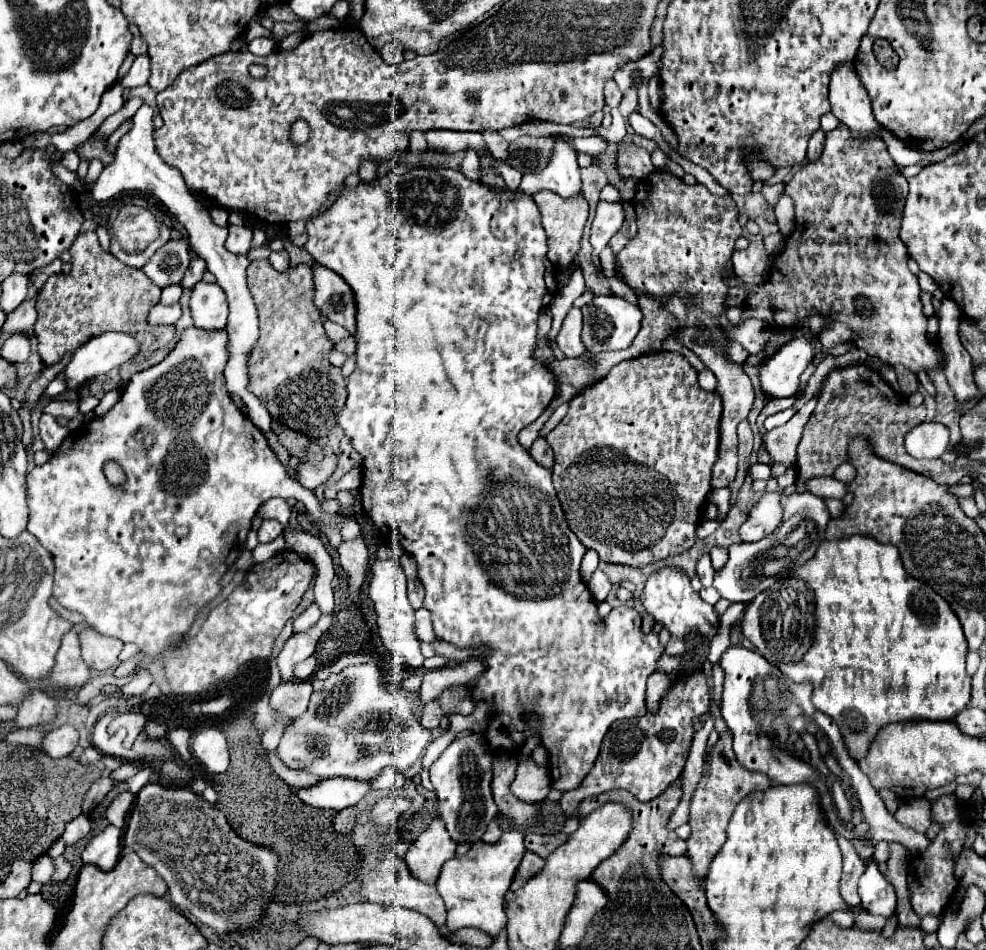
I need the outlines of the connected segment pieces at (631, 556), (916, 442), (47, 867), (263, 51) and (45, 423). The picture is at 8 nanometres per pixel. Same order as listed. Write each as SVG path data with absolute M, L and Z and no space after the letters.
M649 352L639 358L625 360L609 370L609 374L591 386L583 388L571 402L567 416L545 436L549 446L555 452L555 466L553 466L553 486L561 500L565 518L569 528L579 536L579 542L595 550L603 562L611 564L625 564L625 566L645 566L651 562L659 562L677 554L683 554L693 548L697 536L695 530L701 522L701 506L707 502L711 494L711 468L715 466L717 452L719 452L719 424L721 424L721 400L717 392L705 392L697 384L697 372L679 352Z
M923 422L905 436L905 450L913 458L941 458L949 448L949 430L939 422Z
M43 854L39 860L35 860L33 864L33 870L31 870L31 878L33 882L39 882L39 884L47 884L51 880L51 876L55 874L55 862L53 858L47 854Z
M255 38L247 44L247 50L253 54L259 54L259 56L267 56L275 50L275 42L271 38Z
M51 414L41 416L41 420L39 420L39 438L43 440L47 452L53 454L59 448L59 444L65 440L67 434L69 434L69 428L61 426L55 416L51 416Z

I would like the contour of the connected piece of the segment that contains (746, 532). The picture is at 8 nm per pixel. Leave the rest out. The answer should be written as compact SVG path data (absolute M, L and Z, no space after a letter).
M793 486L781 492L765 492L763 498L749 510L745 524L739 528L743 542L757 542L763 536L771 534L783 520L781 500L795 492Z

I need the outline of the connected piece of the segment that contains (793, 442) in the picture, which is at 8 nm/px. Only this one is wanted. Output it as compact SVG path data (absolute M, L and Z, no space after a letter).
M779 426L765 434L765 448L773 464L783 464L787 468L795 466L801 432L803 432L803 426L799 430L787 430L785 426Z

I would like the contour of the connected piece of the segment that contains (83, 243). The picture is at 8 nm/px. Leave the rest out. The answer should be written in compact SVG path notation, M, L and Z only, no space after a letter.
M83 232L73 242L73 254L71 254L71 272L69 274L51 274L49 280L43 284L43 288L37 294L37 322L35 322L35 336L39 340L39 356L45 362L45 366L57 364L65 354L73 352L77 346L85 344L87 338L93 338L95 334L103 334L109 330L119 330L125 334L135 336L139 340L139 352L131 362L143 362L151 358L159 348L165 348L175 336L175 326L151 326L147 322L149 310L159 304L161 288L155 286L141 270L129 268L127 264L119 262L115 256L105 252L99 244L99 238L95 232Z

